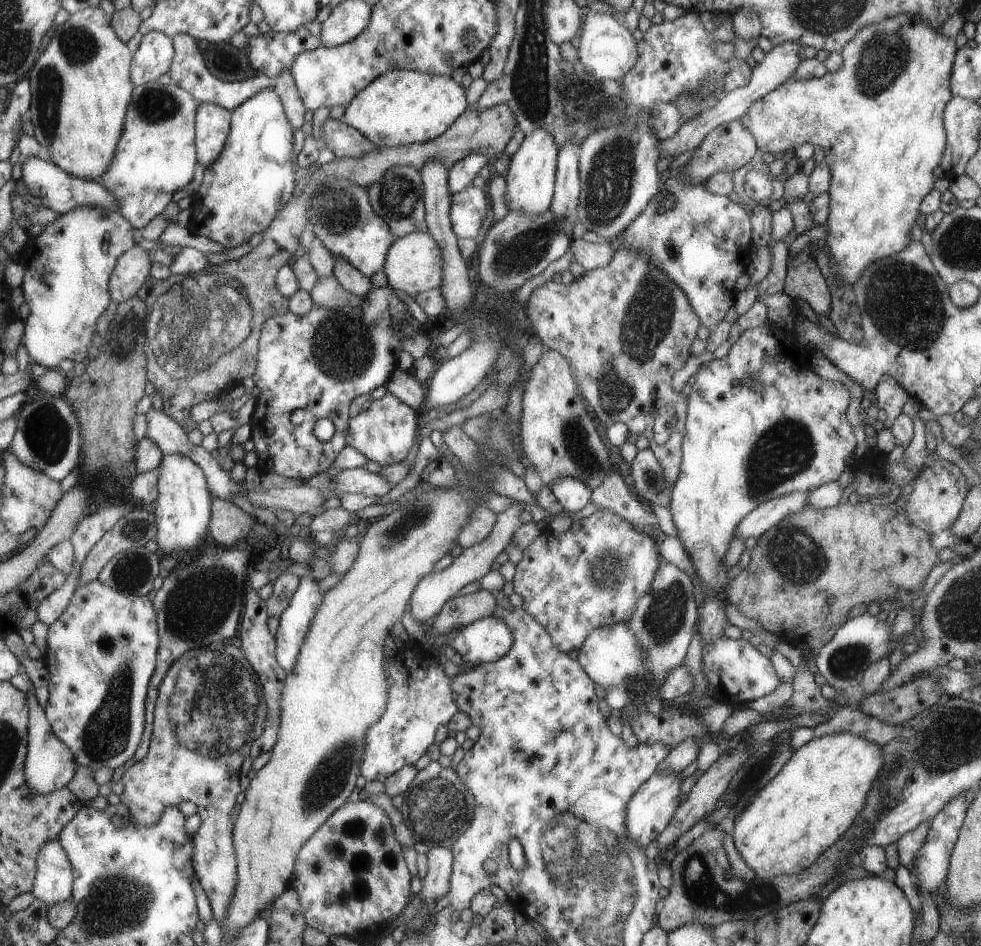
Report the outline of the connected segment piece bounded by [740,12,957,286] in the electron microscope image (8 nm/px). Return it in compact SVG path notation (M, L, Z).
M899 13L897 16L888 17L878 23L873 23L863 27L851 41L846 44L839 53L844 62L836 72L827 72L824 76L811 80L797 80L788 78L779 88L770 92L767 96L761 97L755 101L744 117L740 120L751 136L756 140L759 153L770 153L776 155L788 151L789 149L798 149L802 144L809 143L814 147L821 146L825 151L825 162L830 163L832 181L828 190L830 202L830 215L828 216L829 234L826 240L826 249L831 258L831 265L837 271L839 281L852 285L863 274L863 270L869 267L876 260L891 256L896 252L901 252L908 247L910 243L910 228L914 226L916 216L921 214L919 206L922 200L934 189L934 174L932 170L940 164L947 144L946 132L943 124L943 115L945 107L953 98L954 92L951 88L951 75L955 67L956 60L956 39L948 38L942 34L940 28L929 25L926 19L923 19L916 13Z

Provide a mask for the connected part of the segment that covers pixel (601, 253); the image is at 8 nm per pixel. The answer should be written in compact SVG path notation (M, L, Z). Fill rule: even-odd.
M574 239L571 242L569 251L579 265L586 271L607 266L614 257L616 247L613 242L607 241L604 244L591 244L582 239Z

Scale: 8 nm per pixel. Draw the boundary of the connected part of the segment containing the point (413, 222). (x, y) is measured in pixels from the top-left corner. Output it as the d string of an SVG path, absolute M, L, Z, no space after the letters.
M396 166L390 168L378 179L368 194L376 214L383 217L384 221L391 226L395 239L400 239L415 231L428 230L425 220L425 192L425 178L422 172L413 170L410 166Z

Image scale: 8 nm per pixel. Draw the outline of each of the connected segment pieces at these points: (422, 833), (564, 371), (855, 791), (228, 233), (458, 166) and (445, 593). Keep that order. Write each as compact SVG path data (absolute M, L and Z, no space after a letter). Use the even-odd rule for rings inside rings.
M431 761L424 770L420 770L411 787L402 794L405 821L418 843L429 848L440 846L452 850L455 841L471 824L475 810L470 790L460 781L452 767L442 768L439 762Z
M551 349L542 352L524 389L521 444L545 486L550 488L559 479L571 477L594 491L612 473L612 462L594 420L582 406L574 378L566 357Z
M847 731L815 737L795 750L780 773L735 820L732 836L736 849L761 878L798 873L809 868L819 855L833 846L852 826L866 805L867 795L883 767L883 746L876 741Z
M264 88L261 92L248 98L239 107L234 108L231 111L231 133L227 140L227 144L223 149L221 156L216 160L216 163L205 170L204 182L200 189L195 194L195 205L192 207L192 221L187 226L187 230L194 235L201 235L209 240L216 241L217 244L222 244L224 249L231 249L237 245L241 245L242 242L246 242L252 234L262 233L262 230L267 231L271 224L275 221L275 217L279 211L290 201L292 197L292 190L294 190L294 170L292 170L292 164L290 164L290 154L292 154L292 132L290 121L287 120L286 113L280 98L274 89Z
M478 151L470 152L464 159L456 162L449 169L448 185L451 196L471 185L480 170L491 163L490 158Z
M517 501L512 502L506 510L502 510L502 512L498 514L493 532L482 543L464 549L458 557L452 560L450 566L445 570L439 571L438 573L431 572L419 581L415 587L415 591L412 592L409 604L412 609L412 617L416 622L425 622L430 617L438 614L442 606L457 593L458 590L492 573L491 565L495 562L497 556L509 546L509 541L513 537L513 534L517 532L523 524L520 515L524 510L525 508L521 503Z

